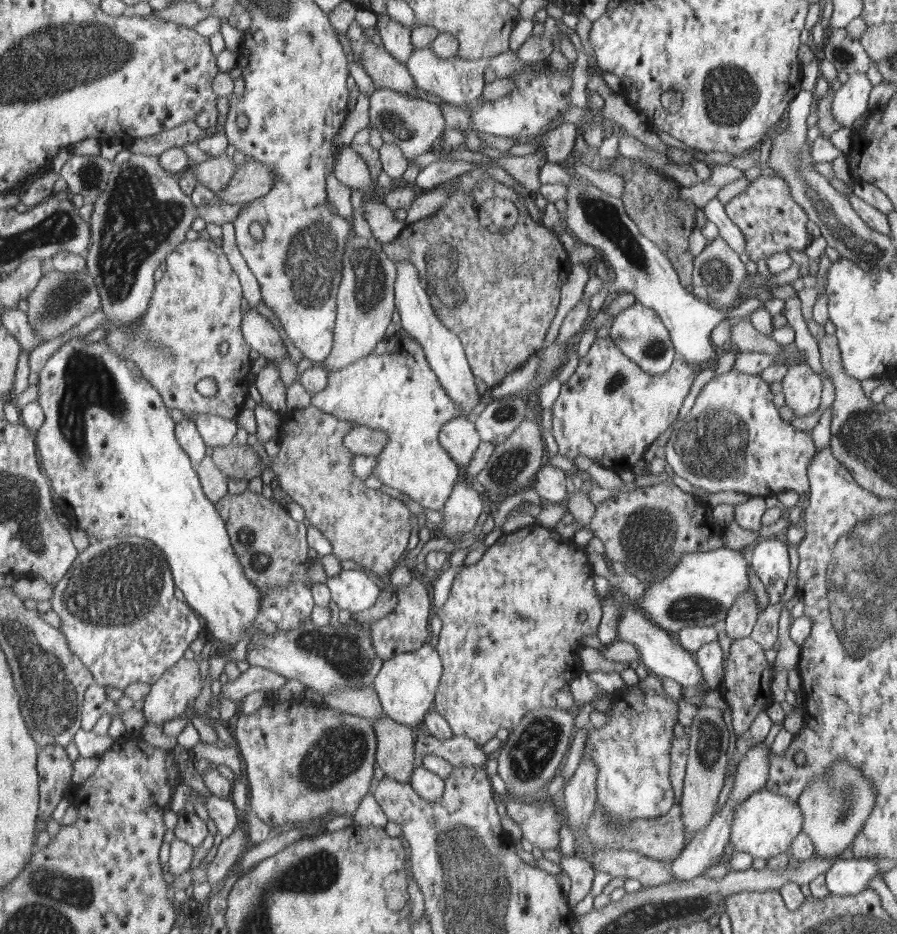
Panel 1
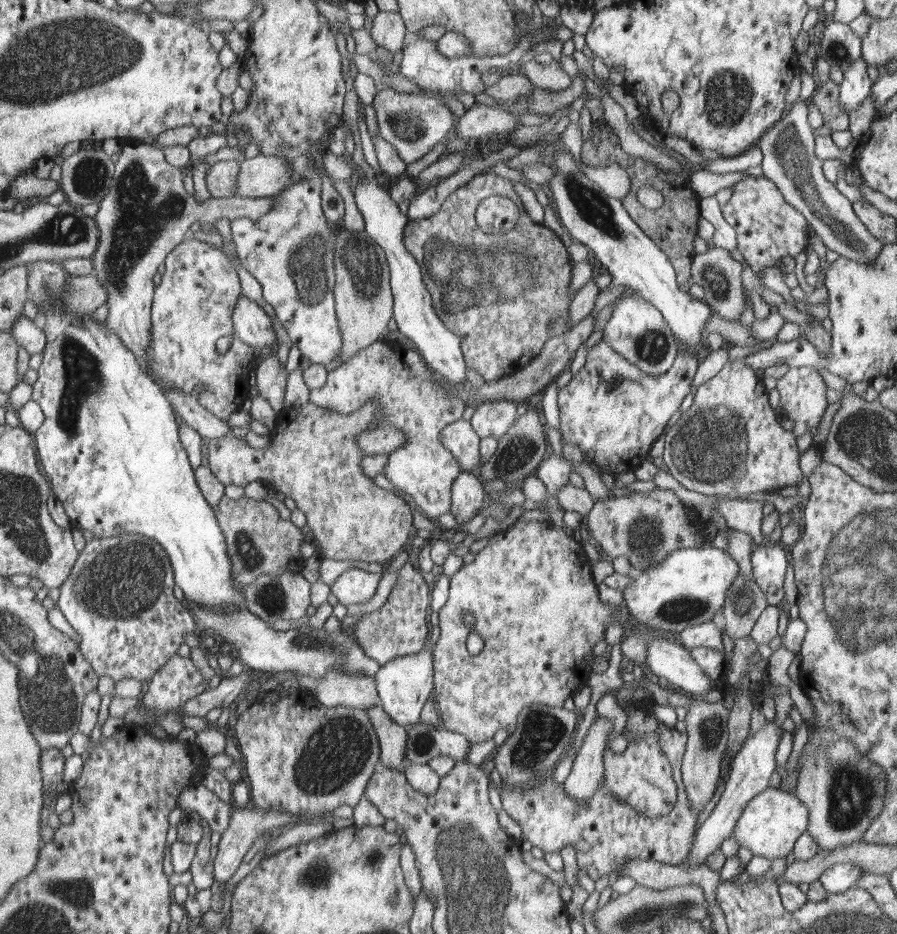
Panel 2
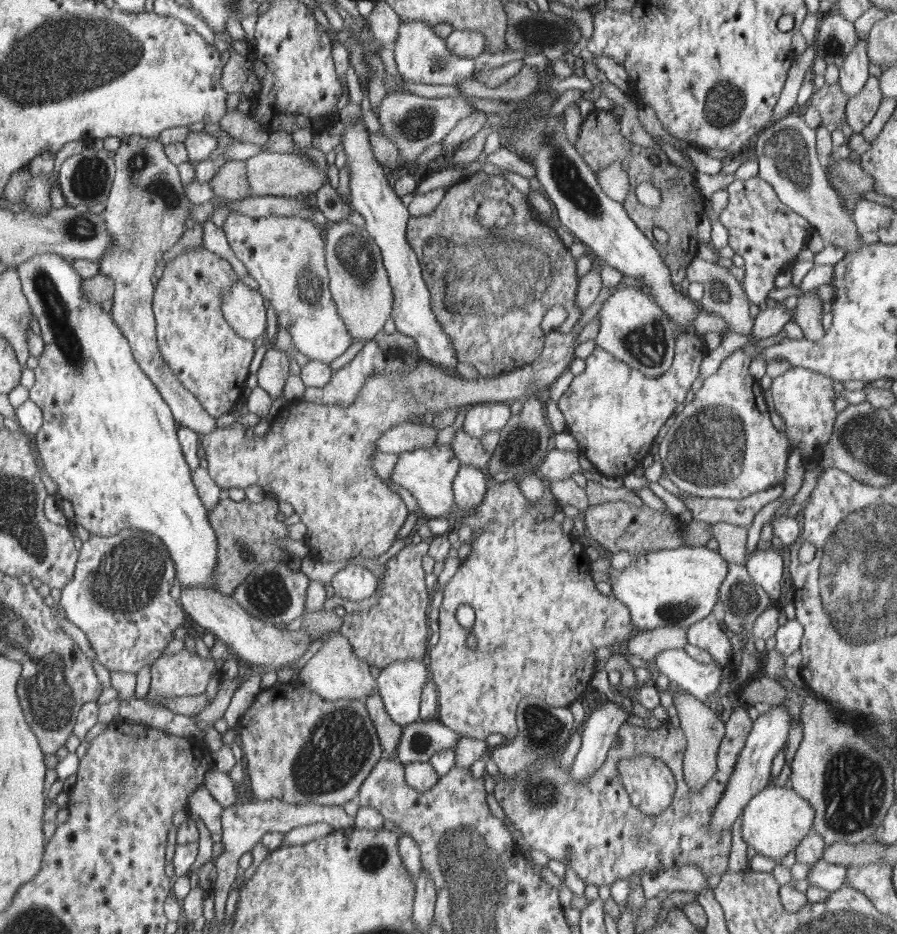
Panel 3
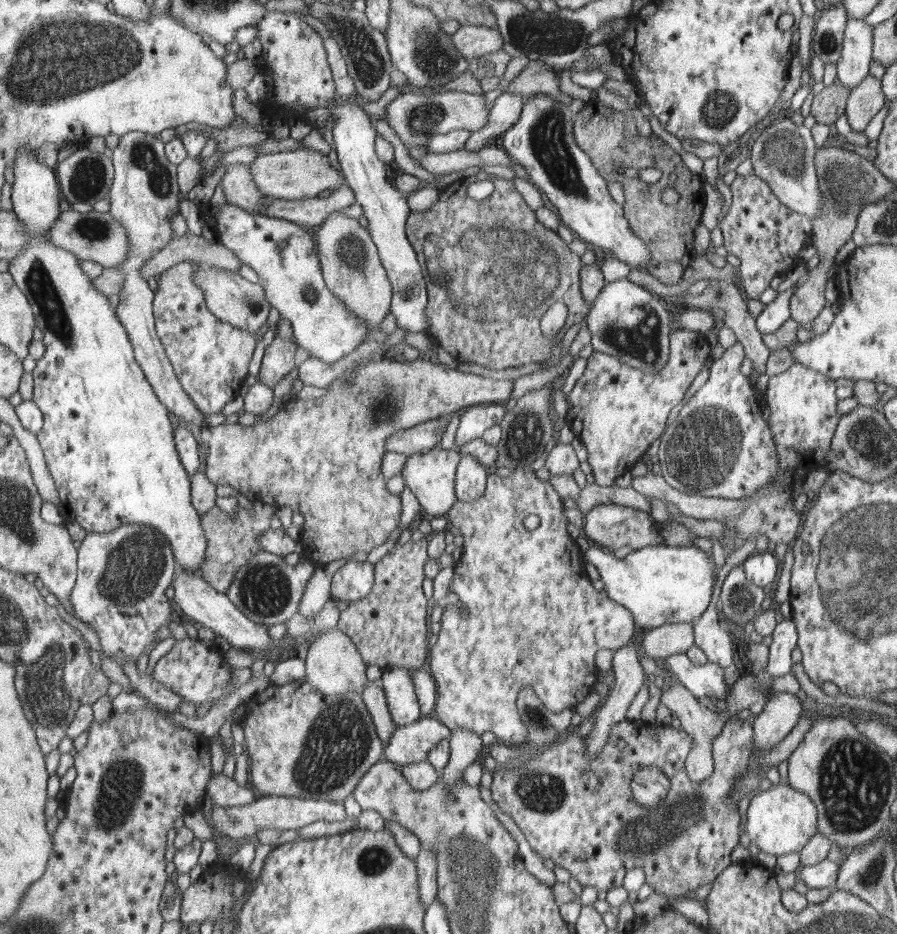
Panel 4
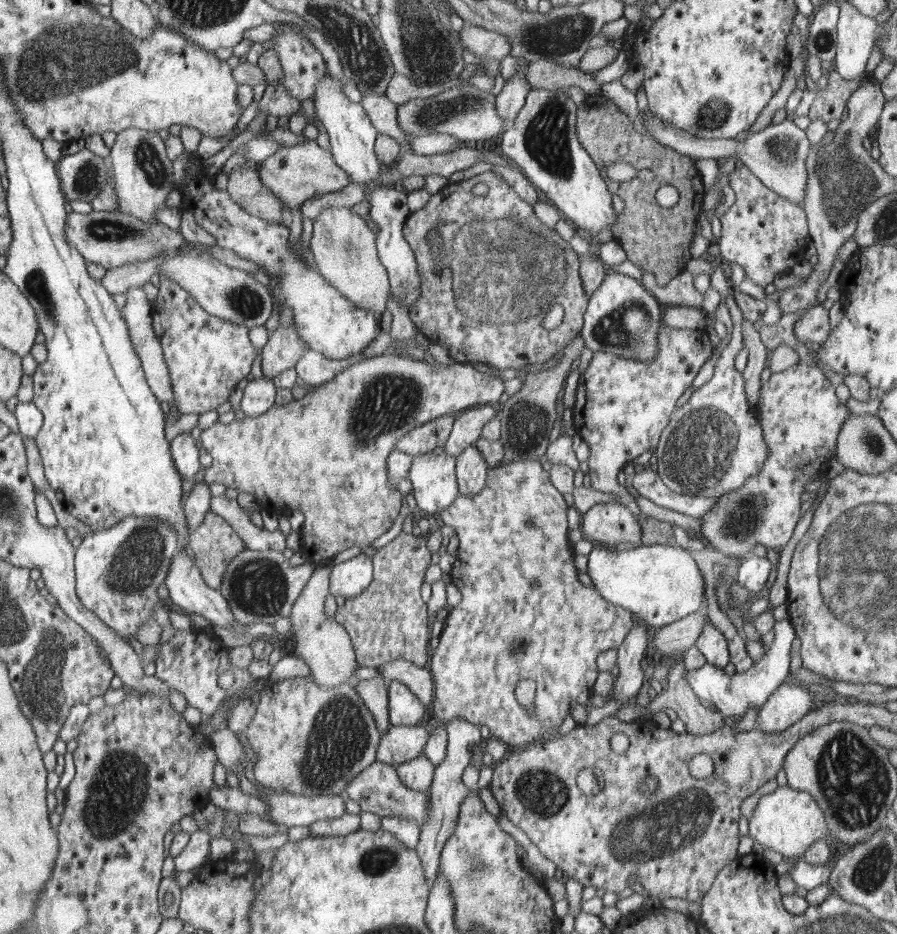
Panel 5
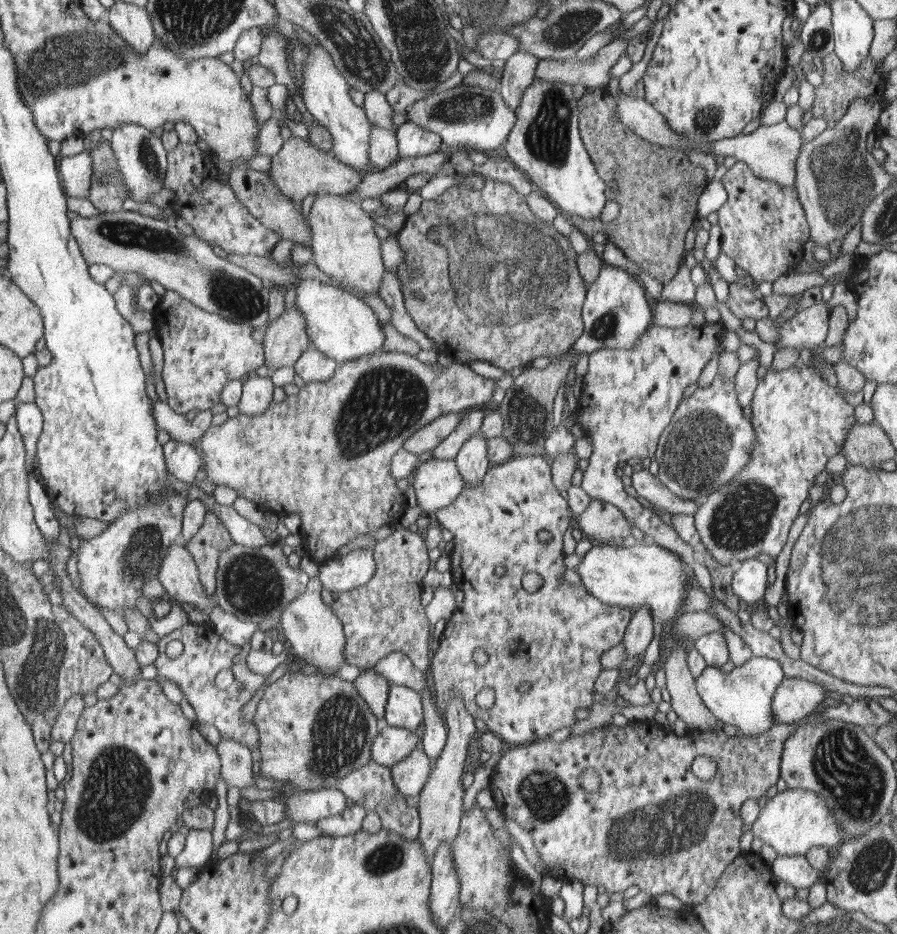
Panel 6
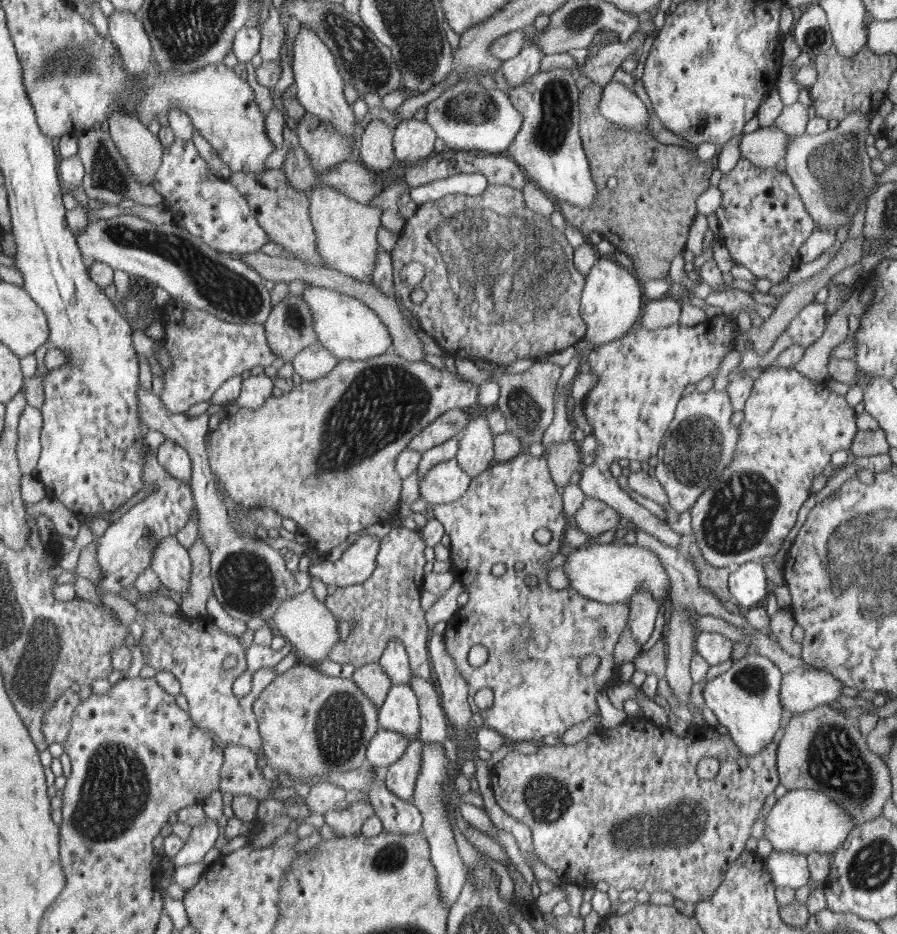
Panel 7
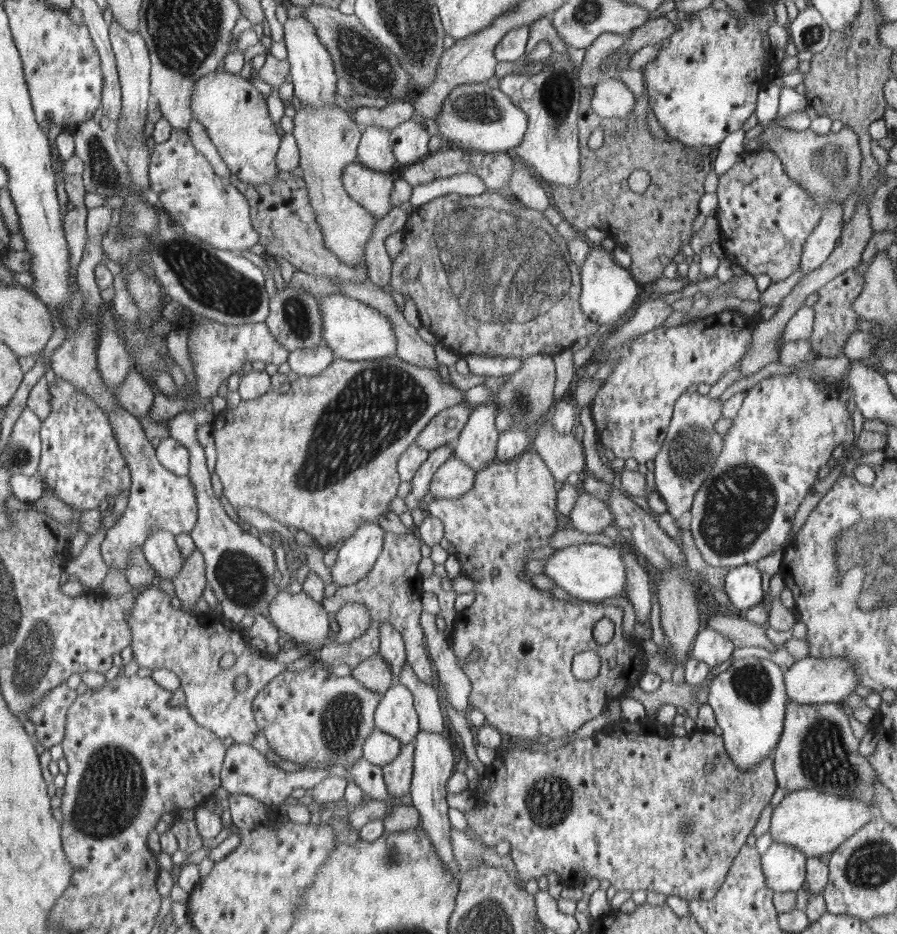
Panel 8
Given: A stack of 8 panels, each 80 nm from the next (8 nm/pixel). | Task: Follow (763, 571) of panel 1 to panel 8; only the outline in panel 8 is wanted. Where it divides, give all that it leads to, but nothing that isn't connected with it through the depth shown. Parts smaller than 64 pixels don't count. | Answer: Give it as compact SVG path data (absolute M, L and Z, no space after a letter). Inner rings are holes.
M757 563L733 567L726 575L724 592L738 610L759 605L764 598L764 590L762 572L758 570Z

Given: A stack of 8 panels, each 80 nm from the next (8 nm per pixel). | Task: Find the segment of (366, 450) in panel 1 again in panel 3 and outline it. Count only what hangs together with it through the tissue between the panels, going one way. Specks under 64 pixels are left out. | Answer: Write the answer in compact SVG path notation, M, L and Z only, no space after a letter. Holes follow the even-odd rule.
M406 422L382 434L378 440L378 452L400 454L429 447L436 443L437 428Z

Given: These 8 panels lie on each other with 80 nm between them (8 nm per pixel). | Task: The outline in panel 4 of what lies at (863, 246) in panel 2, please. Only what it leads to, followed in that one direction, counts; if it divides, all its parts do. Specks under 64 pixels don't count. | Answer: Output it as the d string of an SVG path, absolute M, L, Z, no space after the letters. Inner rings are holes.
M786 114L758 136L749 158L754 168L753 174L771 187L780 202L790 210L805 214L811 220L819 216L823 204L823 196L819 193L821 190L814 170L816 149L810 129L794 124L790 115Z

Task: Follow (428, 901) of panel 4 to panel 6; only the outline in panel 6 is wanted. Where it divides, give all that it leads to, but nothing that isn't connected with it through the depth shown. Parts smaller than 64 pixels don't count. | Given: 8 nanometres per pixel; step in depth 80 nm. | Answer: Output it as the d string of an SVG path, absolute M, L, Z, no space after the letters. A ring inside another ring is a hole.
M455 694L451 700L448 700L446 714L443 714L443 717L447 727L447 741L431 770L429 779L419 794L419 806L416 809L421 822L417 840L423 846L424 855L427 856L429 862L436 855L436 849L443 840L453 841L458 836L462 821L462 796L466 792L462 785L464 764L466 764L472 738L479 737L475 719L466 711L466 704L459 694Z

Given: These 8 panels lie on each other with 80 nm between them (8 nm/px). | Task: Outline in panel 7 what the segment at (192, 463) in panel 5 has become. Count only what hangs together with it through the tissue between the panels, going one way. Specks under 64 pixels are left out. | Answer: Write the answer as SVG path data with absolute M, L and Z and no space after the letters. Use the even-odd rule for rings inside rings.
M165 439L155 454L167 474L172 474L191 486L192 459L185 448L173 440Z

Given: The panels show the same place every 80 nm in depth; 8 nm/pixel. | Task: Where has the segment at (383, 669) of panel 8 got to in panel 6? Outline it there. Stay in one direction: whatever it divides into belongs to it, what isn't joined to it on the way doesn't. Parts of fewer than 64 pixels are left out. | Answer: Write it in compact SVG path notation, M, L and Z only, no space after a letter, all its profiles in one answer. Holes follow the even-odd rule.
M373 668L365 669L354 681L356 690L367 701L368 707L375 712L376 718L384 721L384 712L390 696L390 683L384 675Z

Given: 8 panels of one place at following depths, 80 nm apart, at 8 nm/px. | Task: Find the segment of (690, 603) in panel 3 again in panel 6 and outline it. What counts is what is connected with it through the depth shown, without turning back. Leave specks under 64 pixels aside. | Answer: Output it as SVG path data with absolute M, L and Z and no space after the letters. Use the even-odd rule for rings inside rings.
M655 542L636 544L633 547L623 547L619 543L594 543L593 547L582 556L576 573L580 575L582 586L586 586L588 594L600 599L600 602L611 606L618 605L626 608L648 607L654 619L654 637L645 651L645 657L635 669L639 680L628 690L622 690L622 682L618 695L621 695L632 706L650 704L650 692L645 686L646 678L661 659L663 653L659 649L662 626L680 616L680 607L686 597L686 579L693 572L674 551L660 546Z

